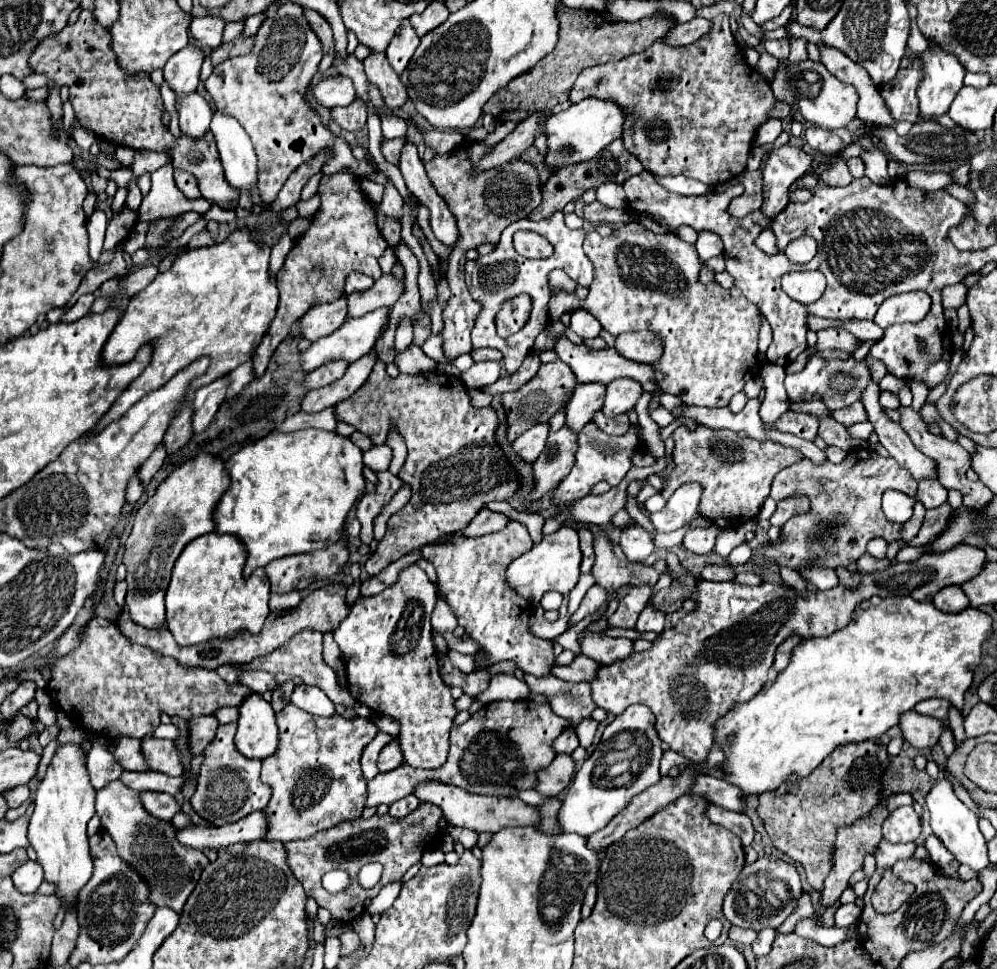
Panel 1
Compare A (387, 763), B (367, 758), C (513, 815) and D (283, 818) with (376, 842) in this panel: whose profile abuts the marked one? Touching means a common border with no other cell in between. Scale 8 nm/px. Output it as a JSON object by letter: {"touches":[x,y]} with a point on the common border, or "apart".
{"A":"apart","B":"apart","C":{"touches":[435,804]},"D":{"touches":[322,831]}}

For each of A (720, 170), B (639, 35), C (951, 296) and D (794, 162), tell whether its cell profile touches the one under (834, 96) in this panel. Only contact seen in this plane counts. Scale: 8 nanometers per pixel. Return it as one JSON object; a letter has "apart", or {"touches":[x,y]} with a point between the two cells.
{"A":{"touches":[772,90]},"B":"apart","C":"apart","D":"apart"}

